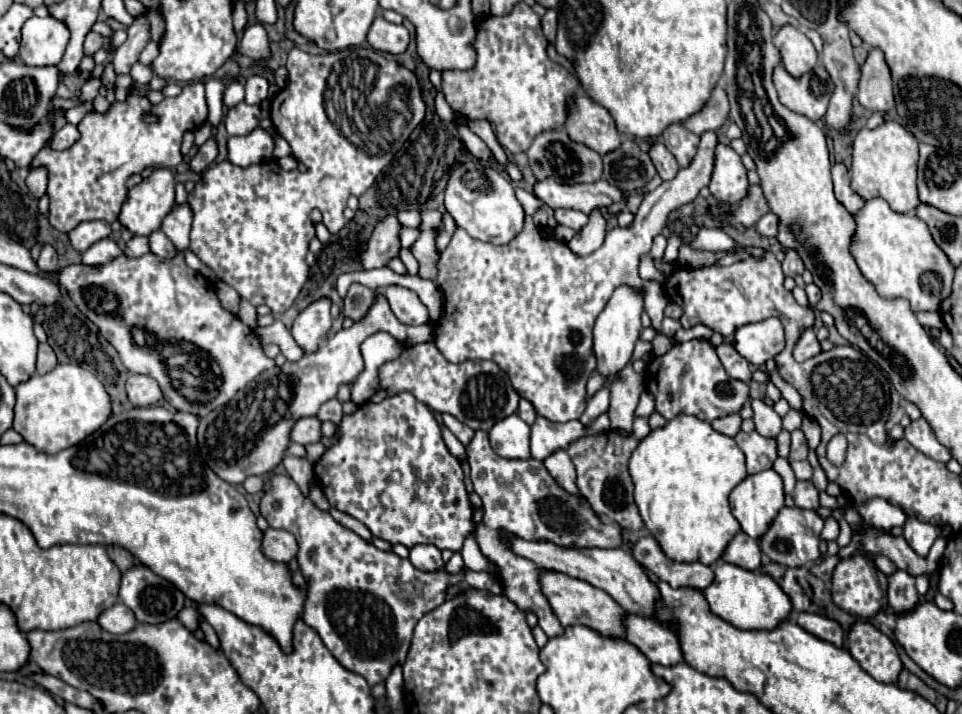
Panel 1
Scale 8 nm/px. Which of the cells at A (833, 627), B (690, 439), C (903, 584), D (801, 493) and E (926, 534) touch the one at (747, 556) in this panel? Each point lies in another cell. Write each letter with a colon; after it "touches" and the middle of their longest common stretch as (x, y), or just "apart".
A: apart
B: touches (727, 544)
C: apart
D: apart
E: apart

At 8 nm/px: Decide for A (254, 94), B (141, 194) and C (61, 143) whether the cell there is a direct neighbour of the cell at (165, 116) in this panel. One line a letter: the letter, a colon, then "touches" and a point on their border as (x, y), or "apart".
A: apart
B: touches (123, 205)
C: touches (71, 145)

